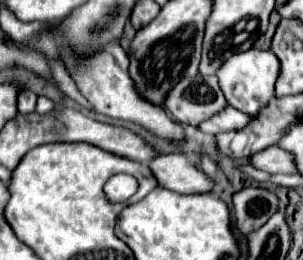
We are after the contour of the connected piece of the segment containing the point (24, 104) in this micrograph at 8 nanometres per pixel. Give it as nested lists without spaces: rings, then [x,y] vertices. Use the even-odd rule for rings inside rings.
[[[21,91],[17,95],[17,111],[21,115],[25,113],[33,113],[35,111],[35,101],[37,101],[37,95],[31,93],[31,91]]]

